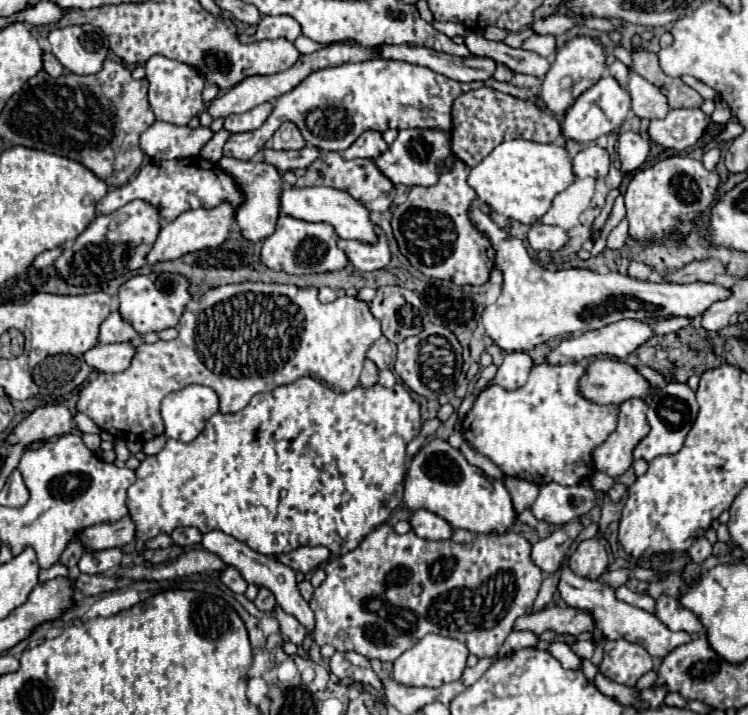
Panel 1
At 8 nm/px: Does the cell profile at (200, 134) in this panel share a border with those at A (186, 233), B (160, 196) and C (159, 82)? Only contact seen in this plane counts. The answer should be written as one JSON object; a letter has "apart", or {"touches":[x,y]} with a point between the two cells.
{"A":"apart","B":{"touches":[173,159]},"C":{"touches":[171,123]}}

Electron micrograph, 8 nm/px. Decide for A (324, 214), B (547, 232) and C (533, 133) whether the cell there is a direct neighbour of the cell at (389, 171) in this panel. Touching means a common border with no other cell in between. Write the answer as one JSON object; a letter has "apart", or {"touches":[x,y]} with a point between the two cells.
{"A":"apart","B":"apart","C":{"touches":[450,143]}}

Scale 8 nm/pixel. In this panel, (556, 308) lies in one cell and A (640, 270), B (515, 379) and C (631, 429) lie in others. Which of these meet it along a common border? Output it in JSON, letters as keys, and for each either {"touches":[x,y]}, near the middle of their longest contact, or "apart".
{"A":{"touches":[639,278]},"B":{"touches":[516,351]},"C":"apart"}

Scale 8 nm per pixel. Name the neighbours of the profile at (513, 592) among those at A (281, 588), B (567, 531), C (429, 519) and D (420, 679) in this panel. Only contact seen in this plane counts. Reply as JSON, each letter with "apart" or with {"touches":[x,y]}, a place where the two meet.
{"A":{"touches":[313,616]},"B":{"touches":[534,563]},"C":{"touches":[427,538]},"D":{"touches":[436,634]}}

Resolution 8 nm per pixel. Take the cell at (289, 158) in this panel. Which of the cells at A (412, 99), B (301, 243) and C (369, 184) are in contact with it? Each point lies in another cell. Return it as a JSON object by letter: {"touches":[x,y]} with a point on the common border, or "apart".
{"A":{"touches":[313,146]},"B":"apart","C":{"touches":[311,162]}}

